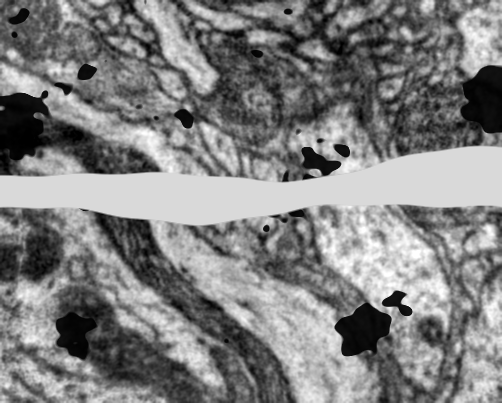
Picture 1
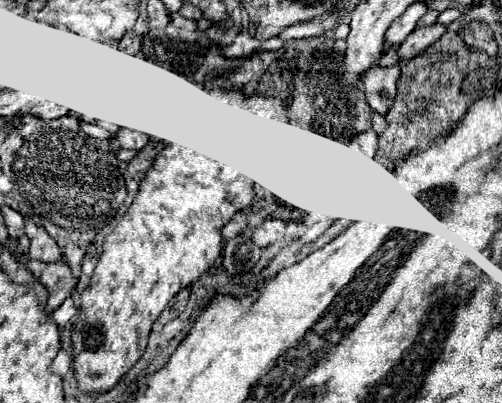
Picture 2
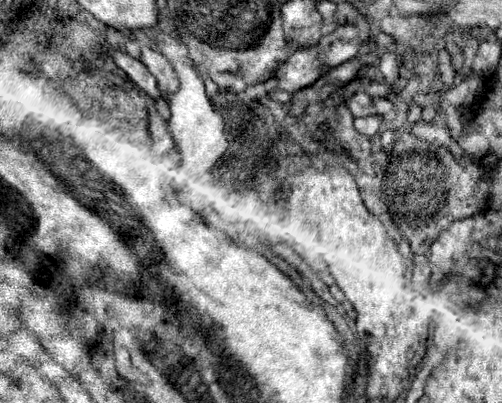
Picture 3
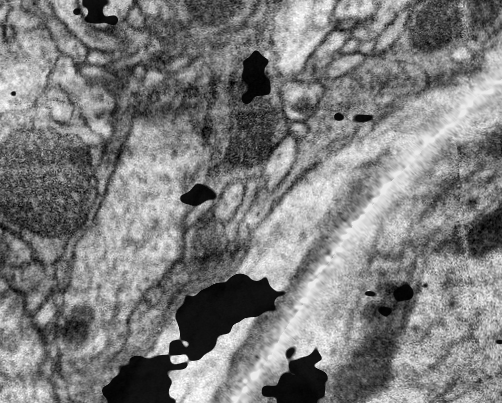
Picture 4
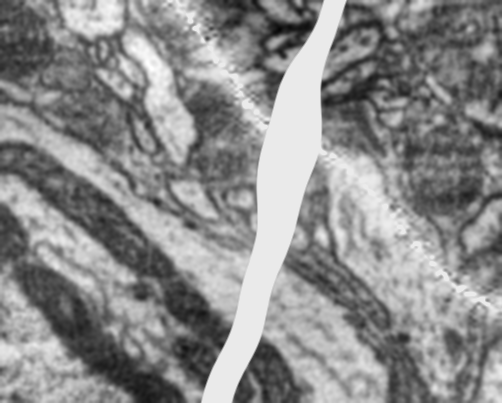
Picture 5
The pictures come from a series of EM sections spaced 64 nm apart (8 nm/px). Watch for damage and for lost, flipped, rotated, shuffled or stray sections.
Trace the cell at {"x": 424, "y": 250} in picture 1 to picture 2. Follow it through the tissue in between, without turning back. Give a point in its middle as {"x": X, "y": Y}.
{"x": 176, "y": 231}

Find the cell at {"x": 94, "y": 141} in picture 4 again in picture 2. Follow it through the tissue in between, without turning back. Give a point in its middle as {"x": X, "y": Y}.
{"x": 92, "y": 131}

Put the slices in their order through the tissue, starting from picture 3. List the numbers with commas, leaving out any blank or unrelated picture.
3, 5, 1, 2, 4

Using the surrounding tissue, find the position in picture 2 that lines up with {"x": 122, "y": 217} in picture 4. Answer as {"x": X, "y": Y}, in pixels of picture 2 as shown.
{"x": 159, "y": 214}

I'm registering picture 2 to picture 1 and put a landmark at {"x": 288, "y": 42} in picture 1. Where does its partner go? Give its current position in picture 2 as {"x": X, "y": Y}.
{"x": 275, "y": 47}

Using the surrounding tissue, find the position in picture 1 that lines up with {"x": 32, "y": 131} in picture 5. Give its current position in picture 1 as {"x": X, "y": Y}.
{"x": 56, "y": 102}

